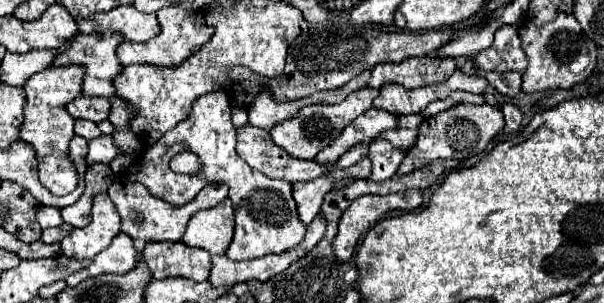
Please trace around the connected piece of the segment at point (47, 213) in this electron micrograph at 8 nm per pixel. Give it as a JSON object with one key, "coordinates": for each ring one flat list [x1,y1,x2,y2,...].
{"coordinates":[[41,207,37,213,37,221,43,229,47,227,55,227,55,225,63,225,63,217,61,217,61,209,59,207]]}

